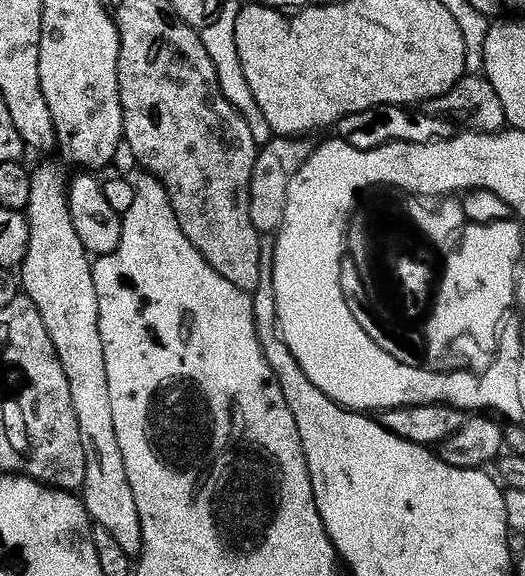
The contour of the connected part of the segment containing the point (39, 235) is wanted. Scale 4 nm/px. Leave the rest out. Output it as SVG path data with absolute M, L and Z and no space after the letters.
M41 167L31 174L31 201L27 201L24 209L25 220L29 222L27 237L27 253L19 264L19 287L23 294L39 309L39 317L43 317L43 325L47 329L47 337L51 337L51 345L55 345L55 353L59 357L59 365L63 365L63 373L67 373L67 389L71 389L71 409L75 409L75 421L79 421L79 437L83 441L83 453L87 461L85 483L79 492L89 514L89 518L99 527L105 527L123 545L123 553L136 557L141 553L141 526L139 525L139 509L135 509L135 493L131 493L131 485L127 481L127 469L123 469L123 452L119 450L119 441L115 437L115 424L111 418L111 392L107 386L107 364L103 362L103 341L99 337L97 324L97 298L95 297L95 281L90 256L87 254L83 241L79 241L79 233L75 233L75 225L71 225L71 209L69 208L69 192L66 176L61 176L53 167Z

